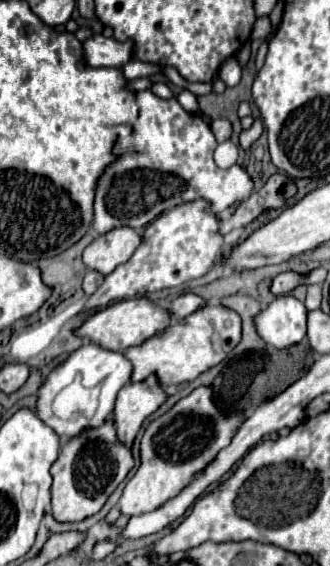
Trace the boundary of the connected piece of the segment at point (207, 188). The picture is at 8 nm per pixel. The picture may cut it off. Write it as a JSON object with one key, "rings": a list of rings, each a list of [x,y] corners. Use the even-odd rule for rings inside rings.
{"rings":[[[139,91],[137,103],[139,119],[129,135],[117,139],[113,149],[117,159],[97,183],[93,219],[97,233],[107,233],[123,225],[141,229],[163,211],[195,199],[211,201],[211,211],[221,213],[253,193],[253,179],[243,167],[219,169],[215,165],[213,151],[217,141],[201,115],[187,113],[175,97],[161,99],[151,91]]]}

